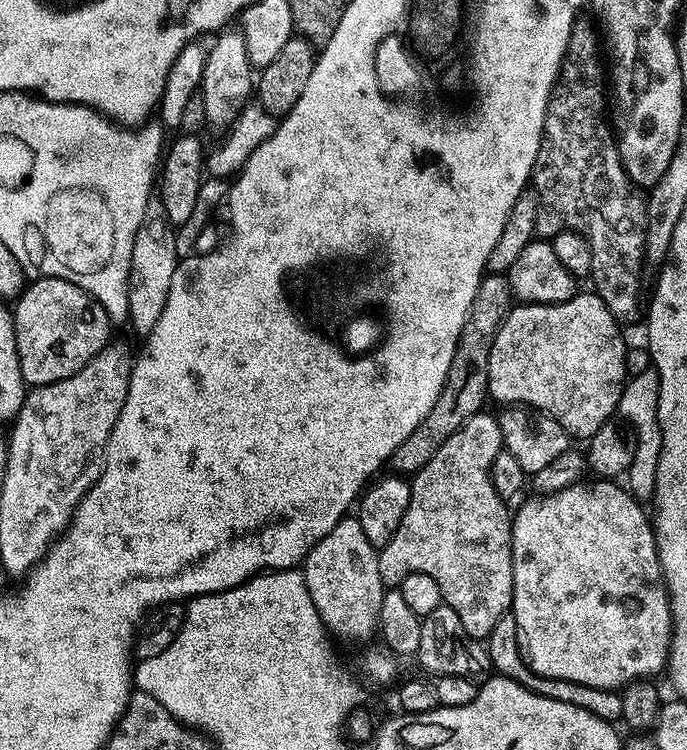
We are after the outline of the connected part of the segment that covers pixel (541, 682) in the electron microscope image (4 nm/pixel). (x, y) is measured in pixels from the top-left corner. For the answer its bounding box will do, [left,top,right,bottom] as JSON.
[486,614,622,722]

